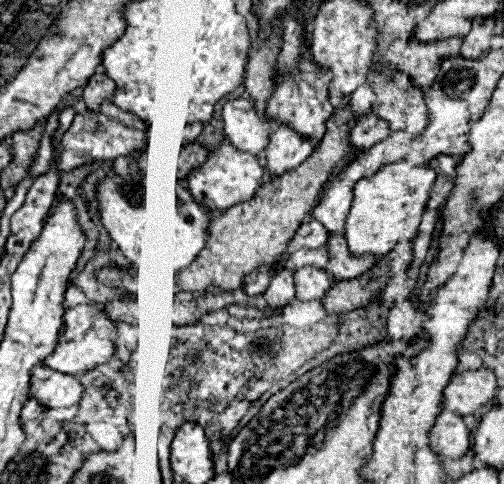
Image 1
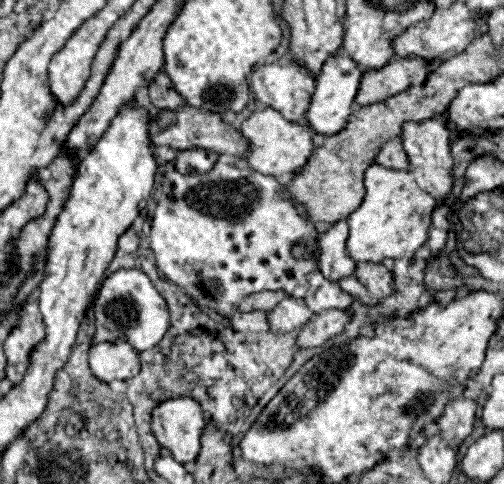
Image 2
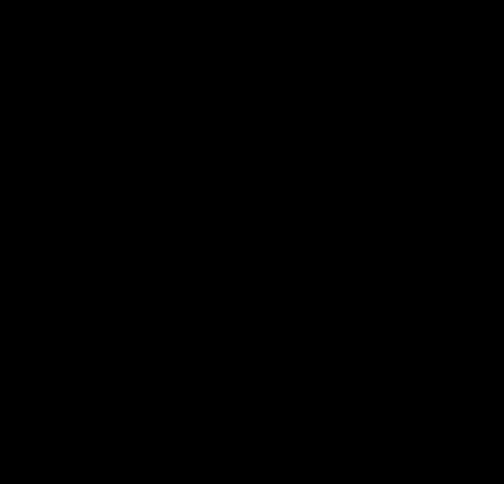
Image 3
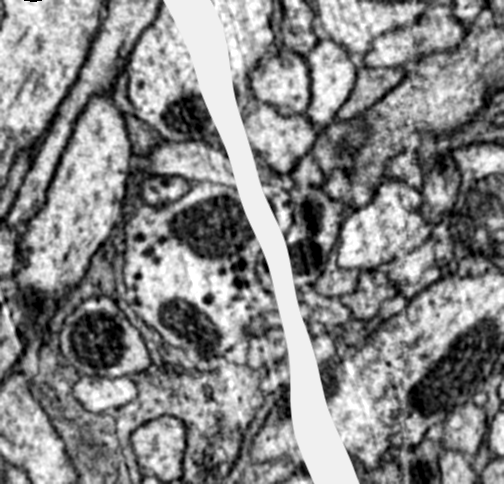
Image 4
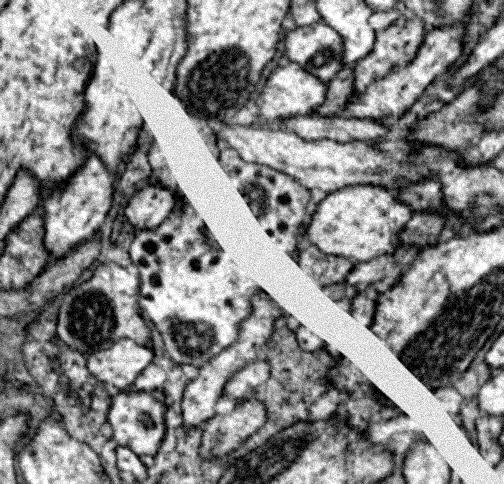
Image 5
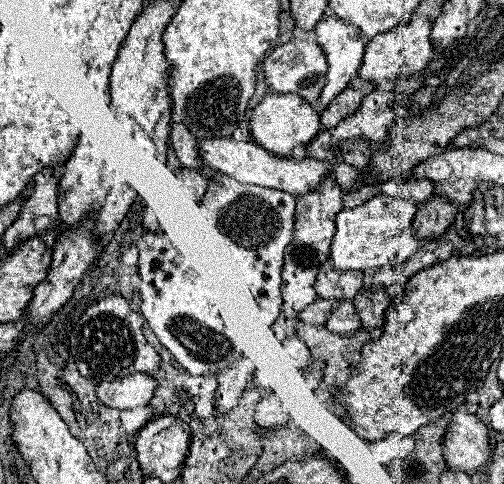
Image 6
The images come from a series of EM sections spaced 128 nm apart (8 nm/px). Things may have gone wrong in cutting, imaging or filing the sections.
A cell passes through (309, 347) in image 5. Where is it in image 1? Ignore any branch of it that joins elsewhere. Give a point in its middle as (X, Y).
(310, 285)

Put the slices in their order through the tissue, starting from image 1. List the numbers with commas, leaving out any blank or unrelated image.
1, 2, 4, 6, 5

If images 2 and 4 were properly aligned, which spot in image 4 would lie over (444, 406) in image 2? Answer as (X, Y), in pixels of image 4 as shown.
(452, 401)

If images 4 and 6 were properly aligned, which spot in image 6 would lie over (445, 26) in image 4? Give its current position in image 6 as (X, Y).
(433, 26)

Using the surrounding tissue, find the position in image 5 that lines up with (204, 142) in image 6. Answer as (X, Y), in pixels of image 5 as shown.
(201, 117)

